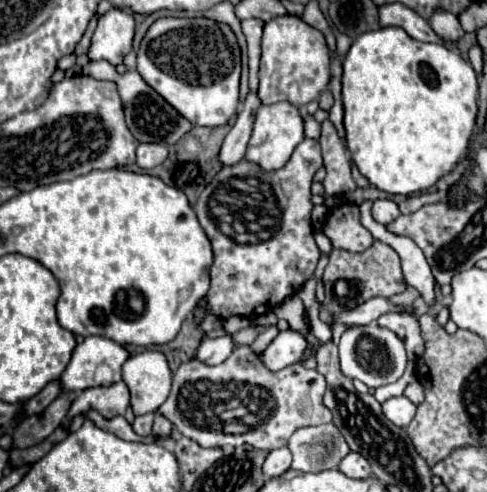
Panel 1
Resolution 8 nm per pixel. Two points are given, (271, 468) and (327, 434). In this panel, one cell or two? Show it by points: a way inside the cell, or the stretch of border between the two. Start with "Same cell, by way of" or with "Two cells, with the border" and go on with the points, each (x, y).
Two cells, with the border (287, 446), (287, 448), (290, 450), (290, 453), (292, 453), (293, 457), (291, 468)

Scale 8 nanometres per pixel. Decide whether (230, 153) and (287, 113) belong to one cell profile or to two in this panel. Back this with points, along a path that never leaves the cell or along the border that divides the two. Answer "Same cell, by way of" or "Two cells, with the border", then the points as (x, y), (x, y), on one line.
Two cells, with the border (245, 158), (247, 146), (253, 131), (256, 113), (258, 112), (260, 105), (263, 104)

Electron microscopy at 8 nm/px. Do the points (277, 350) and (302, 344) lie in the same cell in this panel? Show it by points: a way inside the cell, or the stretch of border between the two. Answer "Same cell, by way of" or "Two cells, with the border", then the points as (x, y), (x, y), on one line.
Same cell, by way of (283, 346)

